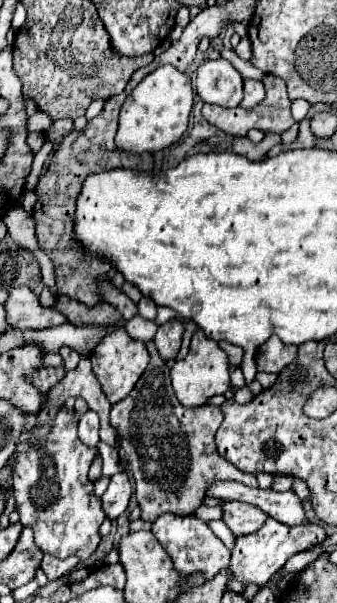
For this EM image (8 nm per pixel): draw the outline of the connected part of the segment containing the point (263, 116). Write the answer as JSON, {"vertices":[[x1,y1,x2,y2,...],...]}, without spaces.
{"vertices":[[264,75,264,87,266,87,266,97,254,109,242,109,242,107,224,109,224,107,206,103,204,109,202,109,202,115,210,125,218,127,220,131,224,131,228,135,236,135,236,137,244,137,250,129,260,129,264,133,284,133,294,125,294,119,292,119,292,113,290,113,292,101,288,99,288,95,284,91,284,81,276,75]]}

